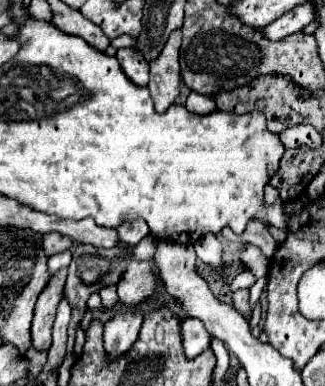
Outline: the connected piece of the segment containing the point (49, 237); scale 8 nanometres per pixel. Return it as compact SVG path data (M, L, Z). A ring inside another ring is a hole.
M45 234L43 236L43 250L45 250L47 256L63 252L63 250L69 250L71 246L73 246L71 238L63 238L61 234Z

